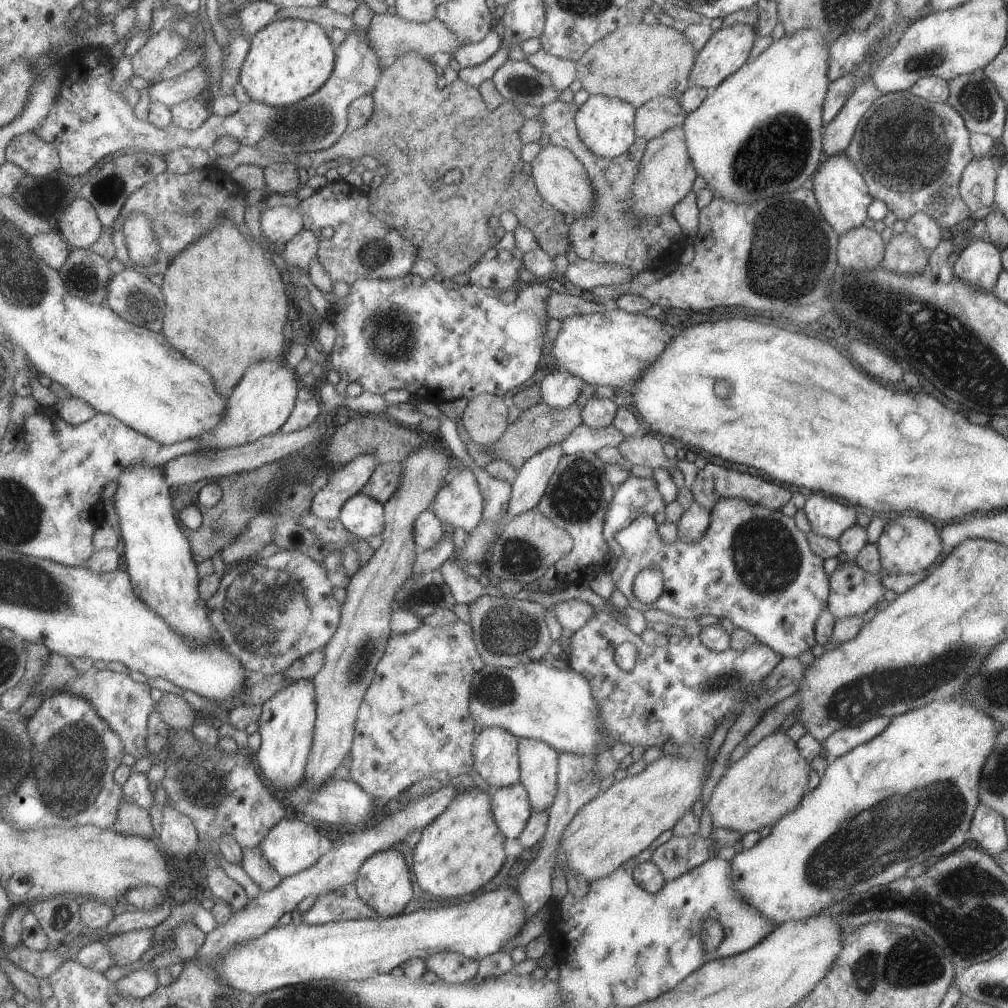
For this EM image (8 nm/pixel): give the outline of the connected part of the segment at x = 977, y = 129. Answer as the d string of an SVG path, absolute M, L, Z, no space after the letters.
M983 69L950 79L949 94L946 102L960 113L970 133L987 134L993 139L1000 140L1004 132L1007 102L1000 96L996 85Z

